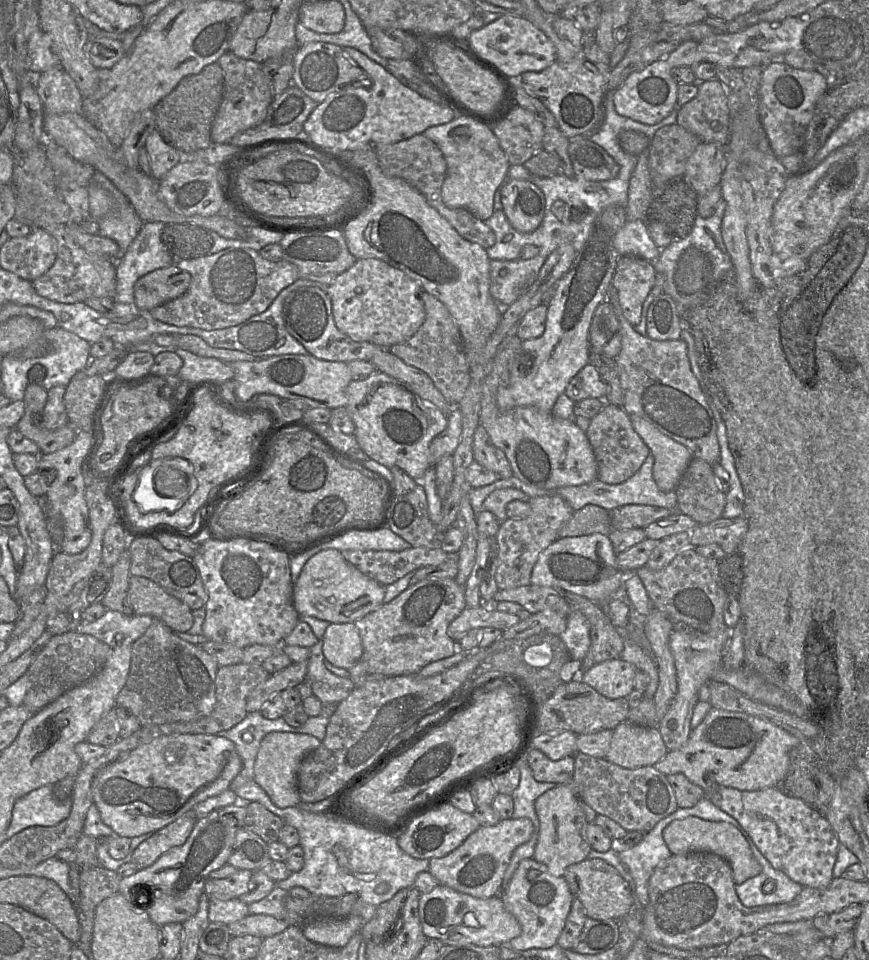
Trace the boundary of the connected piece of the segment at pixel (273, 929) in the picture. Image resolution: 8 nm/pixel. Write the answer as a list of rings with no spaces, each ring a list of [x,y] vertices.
[[[249,914],[227,926],[232,937],[249,934],[261,939],[279,934],[289,927],[284,920],[266,914]]]

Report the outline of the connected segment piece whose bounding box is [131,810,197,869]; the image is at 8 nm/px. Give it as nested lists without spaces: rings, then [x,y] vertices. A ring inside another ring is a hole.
[[[193,810],[154,832],[148,839],[140,843],[133,852],[131,862],[138,869],[144,869],[154,864],[170,849],[183,845],[197,820],[192,813]]]

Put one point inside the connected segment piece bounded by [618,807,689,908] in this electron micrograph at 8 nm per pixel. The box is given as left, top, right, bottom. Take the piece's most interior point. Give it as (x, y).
(641, 860)

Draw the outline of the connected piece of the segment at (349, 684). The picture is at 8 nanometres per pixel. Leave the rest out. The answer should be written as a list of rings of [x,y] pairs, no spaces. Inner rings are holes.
[[[322,639],[310,648],[310,652],[305,682],[322,704],[339,704],[354,690],[355,683],[351,678],[336,676],[325,667]]]

